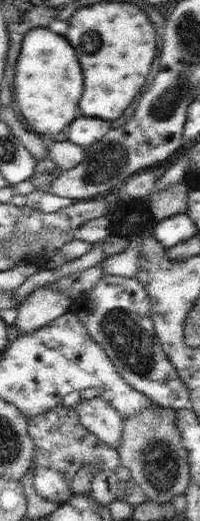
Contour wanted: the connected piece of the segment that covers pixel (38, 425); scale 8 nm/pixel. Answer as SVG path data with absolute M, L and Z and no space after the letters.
M59 404L45 413L31 416L28 430L34 441L34 488L41 497L53 503L62 505L72 496L74 475L85 464L114 470L122 465L118 451L109 453L109 446L79 421L74 407Z

